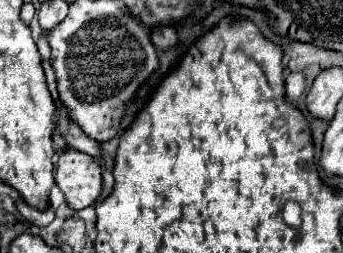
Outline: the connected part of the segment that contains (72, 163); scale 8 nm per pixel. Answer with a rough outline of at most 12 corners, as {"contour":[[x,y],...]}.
{"contour":[[60,153],[56,183],[70,209],[92,205],[102,191],[94,157]]}

